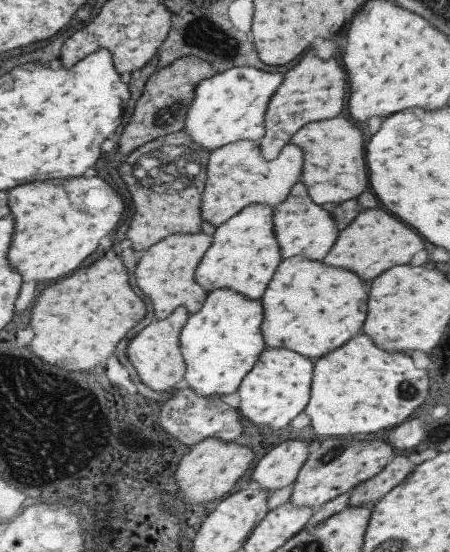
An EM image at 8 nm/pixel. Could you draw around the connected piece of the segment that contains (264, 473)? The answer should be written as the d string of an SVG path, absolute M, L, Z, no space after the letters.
M297 439L283 441L256 462L250 480L270 491L293 484L311 448L312 444Z

